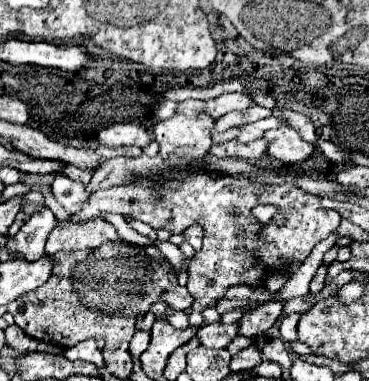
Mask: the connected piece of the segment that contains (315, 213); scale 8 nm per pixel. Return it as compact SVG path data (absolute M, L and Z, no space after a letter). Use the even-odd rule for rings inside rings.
M191 173L181 179L139 181L131 185L115 185L99 189L91 195L89 203L71 217L71 221L87 221L103 217L105 211L137 217L154 229L166 229L180 234L194 223L201 221L205 229L203 247L189 261L189 293L193 295L193 311L213 307L225 289L237 283L263 285L265 279L281 271L287 261L303 261L317 241L335 231L341 223L341 215L335 209L321 207L321 199L299 189L293 183L265 185L241 177L215 177L211 173ZM257 203L273 203L287 215L287 225L261 225L253 215L251 207Z

